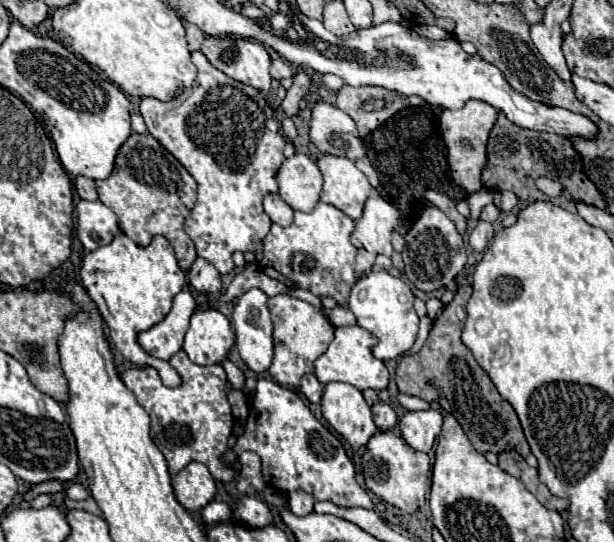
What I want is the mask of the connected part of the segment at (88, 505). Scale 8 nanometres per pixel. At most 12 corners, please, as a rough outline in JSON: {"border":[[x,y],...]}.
{"border":[[93,497],[85,501],[63,501],[67,509],[83,509],[93,515],[101,515],[101,509]]}

